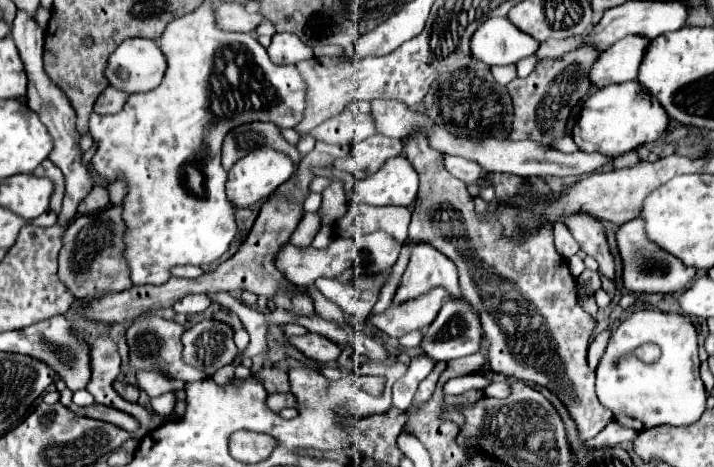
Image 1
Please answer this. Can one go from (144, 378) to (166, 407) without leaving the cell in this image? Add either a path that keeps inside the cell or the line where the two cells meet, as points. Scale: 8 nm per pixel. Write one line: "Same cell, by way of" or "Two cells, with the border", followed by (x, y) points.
Two cells, with the border (151, 398), (157, 397), (158, 395), (167, 392), (174, 392)

